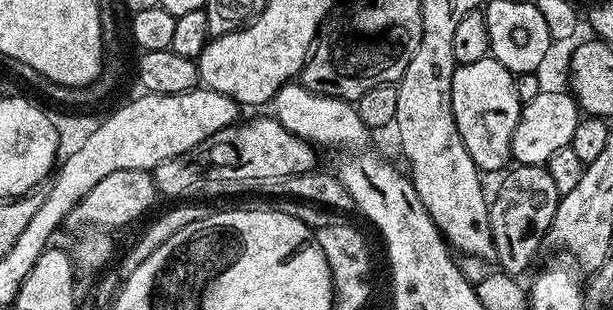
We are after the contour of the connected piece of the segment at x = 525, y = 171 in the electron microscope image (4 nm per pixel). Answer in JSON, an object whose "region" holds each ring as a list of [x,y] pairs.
{"region":[[[514,164],[505,175],[497,185],[497,194],[492,194],[489,202],[493,257],[501,264],[498,265],[500,272],[520,278],[536,259],[541,241],[543,245],[543,238],[555,219],[555,211],[559,211],[562,193],[555,187],[551,171],[545,165]]]}

